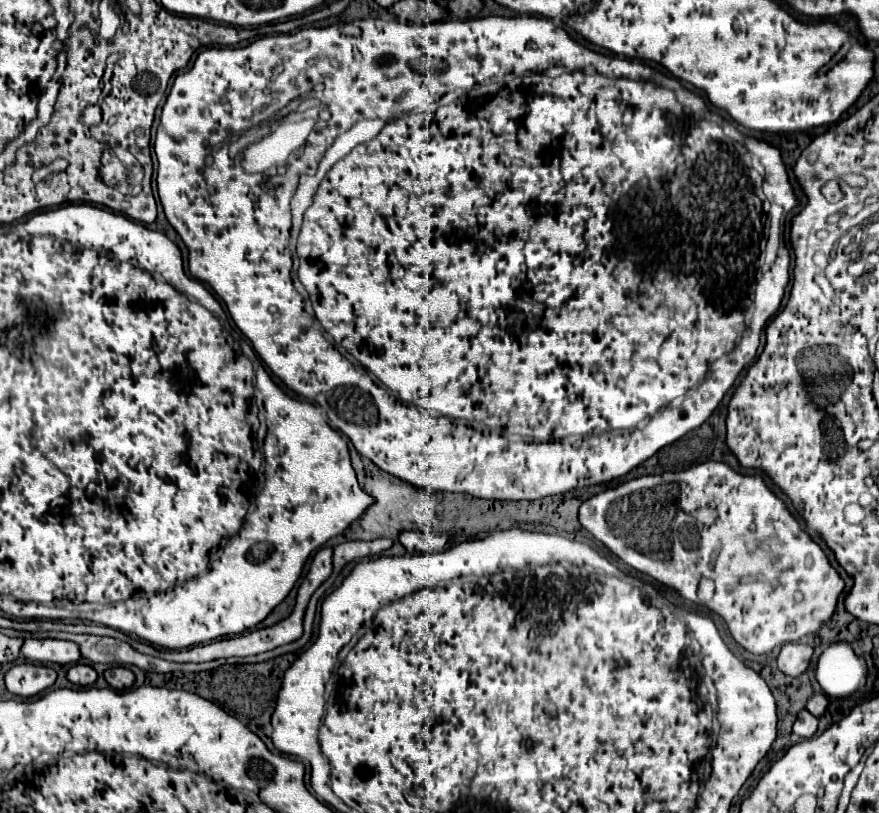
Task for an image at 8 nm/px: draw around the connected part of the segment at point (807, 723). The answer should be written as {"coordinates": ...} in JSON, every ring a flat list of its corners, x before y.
{"coordinates":[[802,710,798,714,798,720,794,722,794,734,798,734,800,738,812,738,816,728,818,728,818,718,812,716,808,710]]}

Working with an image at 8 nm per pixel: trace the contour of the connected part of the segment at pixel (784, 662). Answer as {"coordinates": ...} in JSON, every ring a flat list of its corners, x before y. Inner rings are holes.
{"coordinates":[[786,644,778,654,778,668,788,676,800,676,808,666,814,648,808,644]]}

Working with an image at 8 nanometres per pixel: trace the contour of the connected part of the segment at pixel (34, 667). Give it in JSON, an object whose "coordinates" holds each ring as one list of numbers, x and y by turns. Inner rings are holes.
{"coordinates":[[18,664,6,672,4,682,8,692,30,698,48,690,56,682,56,672,42,664]]}

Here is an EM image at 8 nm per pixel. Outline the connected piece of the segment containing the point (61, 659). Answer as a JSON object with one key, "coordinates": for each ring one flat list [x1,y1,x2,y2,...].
{"coordinates":[[26,638,22,646,22,654,32,662,42,664,76,664,82,660,80,648,74,642,66,640,52,640,52,638]]}

